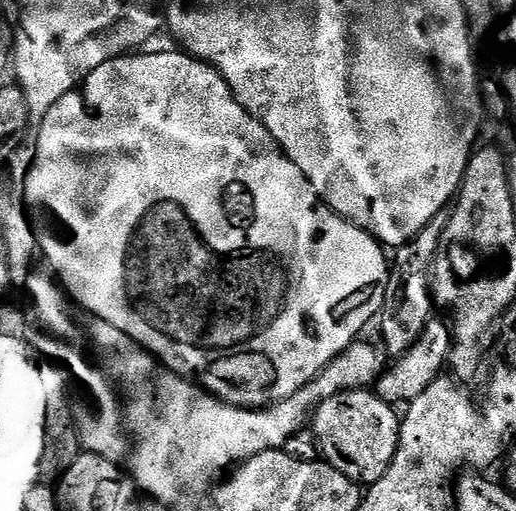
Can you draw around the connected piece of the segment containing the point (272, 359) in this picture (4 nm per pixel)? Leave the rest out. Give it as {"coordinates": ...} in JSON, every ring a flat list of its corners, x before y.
{"coordinates":[[176,50,177,52,149,52,142,51,140,54,126,54,115,58,111,62,103,62,103,66,99,66,99,70,95,70,84,80,81,87,75,92,68,92,63,98,59,98,59,102,55,102,55,106,51,106,51,110,41,121,37,132,37,148,33,152,33,163,29,165,29,173,25,179,25,203,34,213,41,212,41,225,36,225,37,242,39,245,40,255,45,255,45,260,50,264,52,275,59,281,62,289,67,293,68,299,74,305,77,304,81,308,89,311,90,317,107,322,111,326,115,326,115,330,119,330,123,334,127,334,127,338,134,344,141,345,146,352,150,352,157,357,158,361,169,371,175,375,183,377,185,380,192,380,198,388,205,389,210,396,216,396,225,404,233,404,236,408,268,408,275,404,282,404,283,401,291,399,299,390,303,390,303,386,311,383,322,370,329,365,336,356,346,352,348,348,358,339,357,336,369,324,369,319,376,317,381,310,381,303,385,301,385,291,389,285,389,274,391,271,391,260,387,255,386,249,381,245,372,232,365,232,361,228,356,228,349,220,344,220,339,214,335,214,322,200,317,199,315,190,311,186,311,182,307,182,307,178,299,170,299,166,295,166,295,162,291,162,282,152,281,147,275,142,275,138,271,138,271,134,259,121,251,114,247,114,247,110,243,110,243,106,239,106,239,102,231,94,231,90,227,86,227,82,222,78,220,72,216,72,211,65,204,61,196,60,184,50]]}

